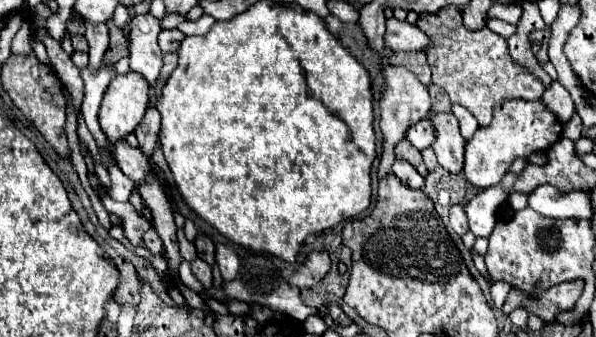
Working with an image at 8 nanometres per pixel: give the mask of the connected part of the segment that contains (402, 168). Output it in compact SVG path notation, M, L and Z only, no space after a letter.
M396 161L394 167L392 167L392 173L412 189L422 189L424 187L424 177L418 175L418 171L406 161Z

